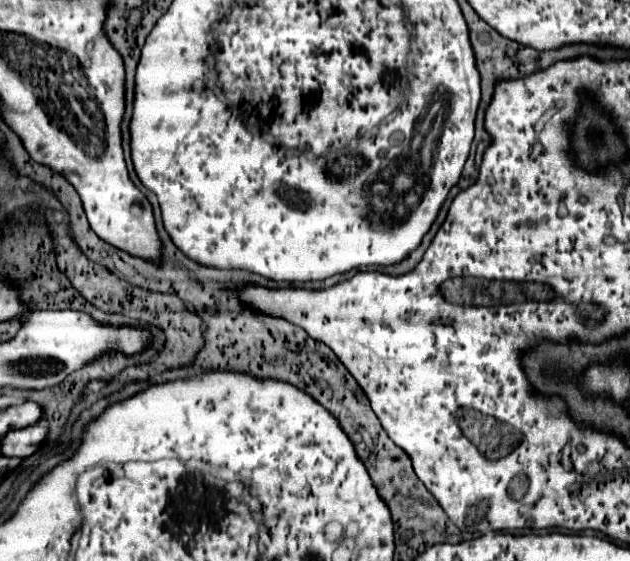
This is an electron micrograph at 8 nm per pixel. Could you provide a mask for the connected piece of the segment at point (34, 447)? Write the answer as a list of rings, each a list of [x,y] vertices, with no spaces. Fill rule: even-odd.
[[[35,424],[29,428],[21,428],[21,430],[11,430],[1,440],[1,454],[3,456],[27,458],[41,448],[47,434],[49,434],[49,428],[43,424]]]

